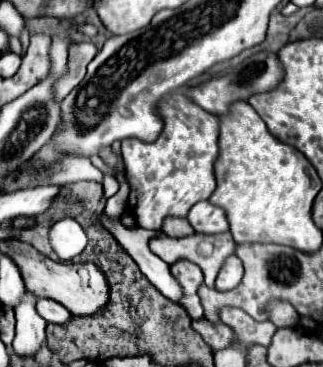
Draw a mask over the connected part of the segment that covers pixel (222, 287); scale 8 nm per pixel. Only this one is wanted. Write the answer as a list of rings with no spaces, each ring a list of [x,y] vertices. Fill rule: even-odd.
[[[229,257],[225,261],[225,265],[221,267],[217,281],[215,281],[215,289],[219,291],[231,291],[239,285],[239,281],[243,279],[243,263],[239,261],[239,257]]]

